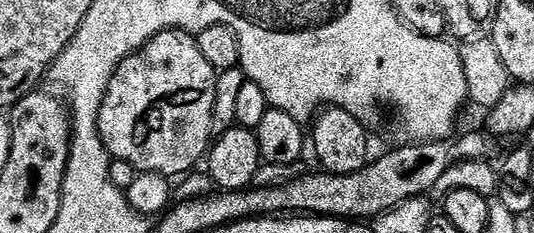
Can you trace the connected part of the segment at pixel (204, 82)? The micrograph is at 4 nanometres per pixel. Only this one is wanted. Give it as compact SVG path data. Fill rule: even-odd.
M162 29L153 39L143 44L139 52L129 55L119 66L109 83L109 91L105 91L105 99L101 103L101 115L97 118L97 128L101 139L105 143L107 152L114 159L125 159L125 163L133 163L133 167L139 173L160 173L168 179L175 179L178 173L187 175L199 160L201 162L208 156L209 146L212 144L211 124L213 123L213 109L215 92L217 91L216 70L210 65L208 59L201 53L196 38L186 29Z

